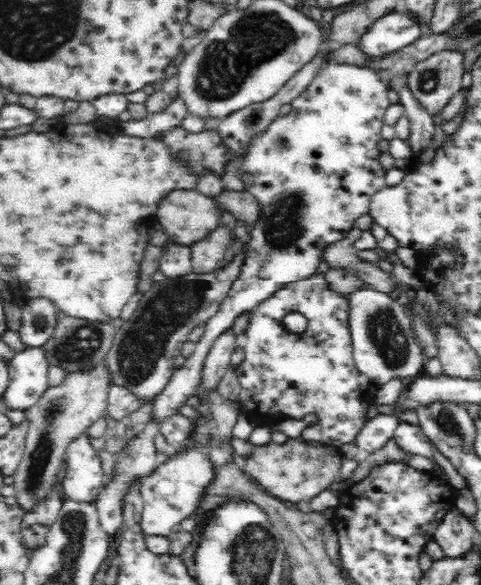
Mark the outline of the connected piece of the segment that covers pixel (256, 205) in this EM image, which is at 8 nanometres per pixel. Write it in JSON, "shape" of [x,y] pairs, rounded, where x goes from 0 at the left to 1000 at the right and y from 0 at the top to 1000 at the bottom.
{"shape":[[[466,325],[449,342],[464,361],[476,361],[491,376],[503,376],[520,386],[526,386],[541,371],[543,347],[511,325],[501,328]]]}

